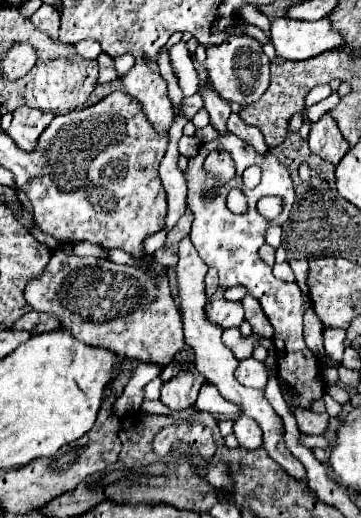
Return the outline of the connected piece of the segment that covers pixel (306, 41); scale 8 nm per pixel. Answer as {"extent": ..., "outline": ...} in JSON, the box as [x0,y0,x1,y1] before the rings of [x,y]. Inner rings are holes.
{"extent":[271,18,343,60],"outline":[[[273,18],[271,20],[271,44],[277,56],[285,60],[307,60],[321,52],[343,46],[341,34],[329,28],[329,20],[321,18],[317,22]]]}

